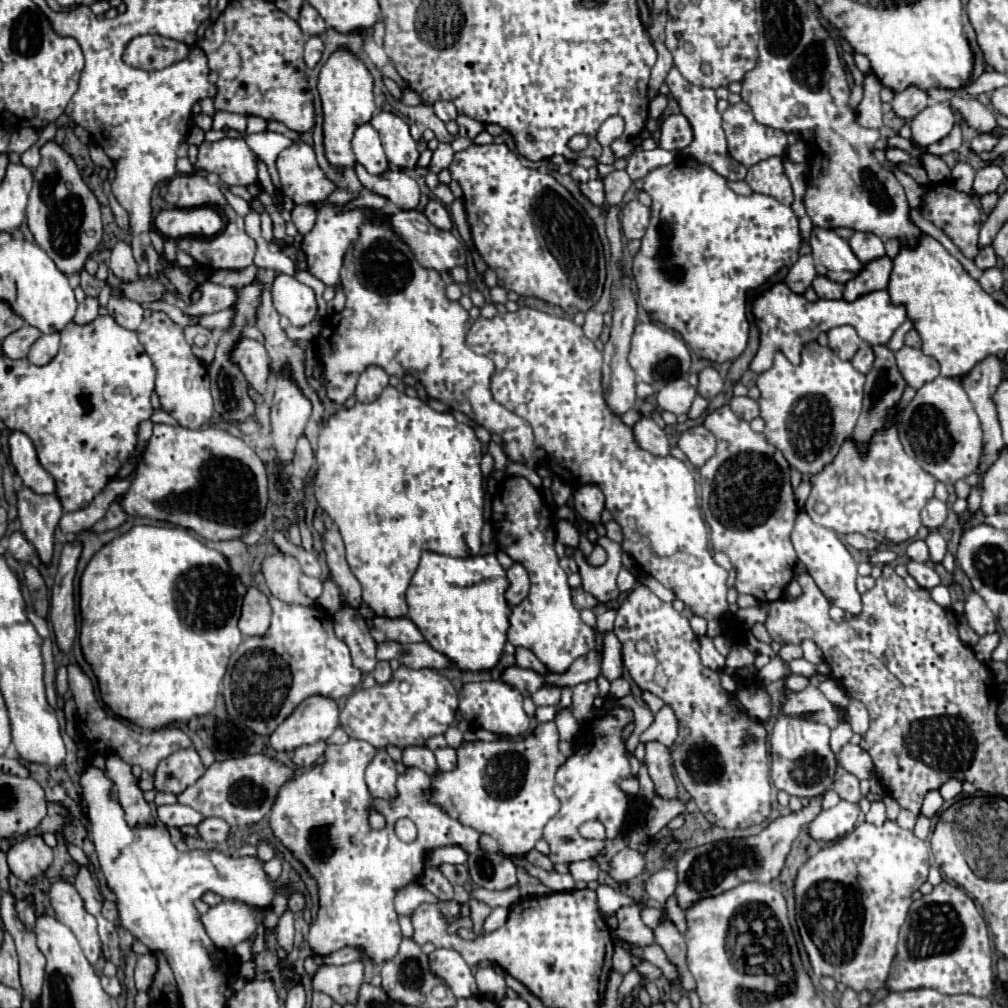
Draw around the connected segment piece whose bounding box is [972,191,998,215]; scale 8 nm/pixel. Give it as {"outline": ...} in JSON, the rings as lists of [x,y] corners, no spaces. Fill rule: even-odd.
{"outline":[[[972,191],[972,195],[980,199],[980,205],[982,205],[982,209],[984,209],[986,215],[988,215],[988,213],[996,207],[996,203],[998,203],[998,195],[996,195],[996,193],[986,193],[984,197],[980,197],[976,191]]]}

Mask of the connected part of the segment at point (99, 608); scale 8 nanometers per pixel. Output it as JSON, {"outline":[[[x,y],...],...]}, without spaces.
{"outline":[[[136,525],[104,545],[80,579],[80,645],[90,663],[102,701],[120,717],[144,729],[188,721],[214,709],[230,655],[238,649],[242,597],[246,587],[232,573],[226,557],[200,543],[182,527]]]}

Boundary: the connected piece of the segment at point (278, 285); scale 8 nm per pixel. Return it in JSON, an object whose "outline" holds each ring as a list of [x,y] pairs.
{"outline":[[[278,275],[272,283],[272,303],[276,311],[286,317],[292,325],[304,327],[316,315],[314,291],[302,285],[292,275]]]}

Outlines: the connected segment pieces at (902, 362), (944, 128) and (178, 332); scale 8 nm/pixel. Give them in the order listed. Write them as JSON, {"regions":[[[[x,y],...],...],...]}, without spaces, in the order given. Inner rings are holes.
{"regions":[[[[904,345],[900,351],[896,351],[896,365],[898,365],[904,381],[914,389],[920,389],[924,383],[936,379],[940,373],[940,365],[936,359],[932,359],[932,357],[924,355],[920,349],[914,349],[908,345]]],[[[932,103],[924,111],[920,111],[910,121],[912,141],[920,147],[928,147],[940,139],[944,139],[954,127],[956,117],[948,103]]],[[[152,313],[140,323],[136,333],[156,367],[156,393],[160,397],[162,409],[186,429],[198,429],[208,423],[214,413],[208,371],[194,357],[190,345],[184,339],[184,329],[174,323],[166,313]]]]}

